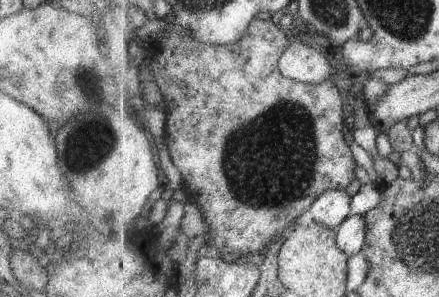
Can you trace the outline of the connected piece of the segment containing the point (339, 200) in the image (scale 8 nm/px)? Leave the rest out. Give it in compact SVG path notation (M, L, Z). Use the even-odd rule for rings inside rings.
M329 189L323 191L315 199L311 208L298 218L298 224L303 226L311 223L323 223L325 226L337 228L352 214L352 197L345 189Z

